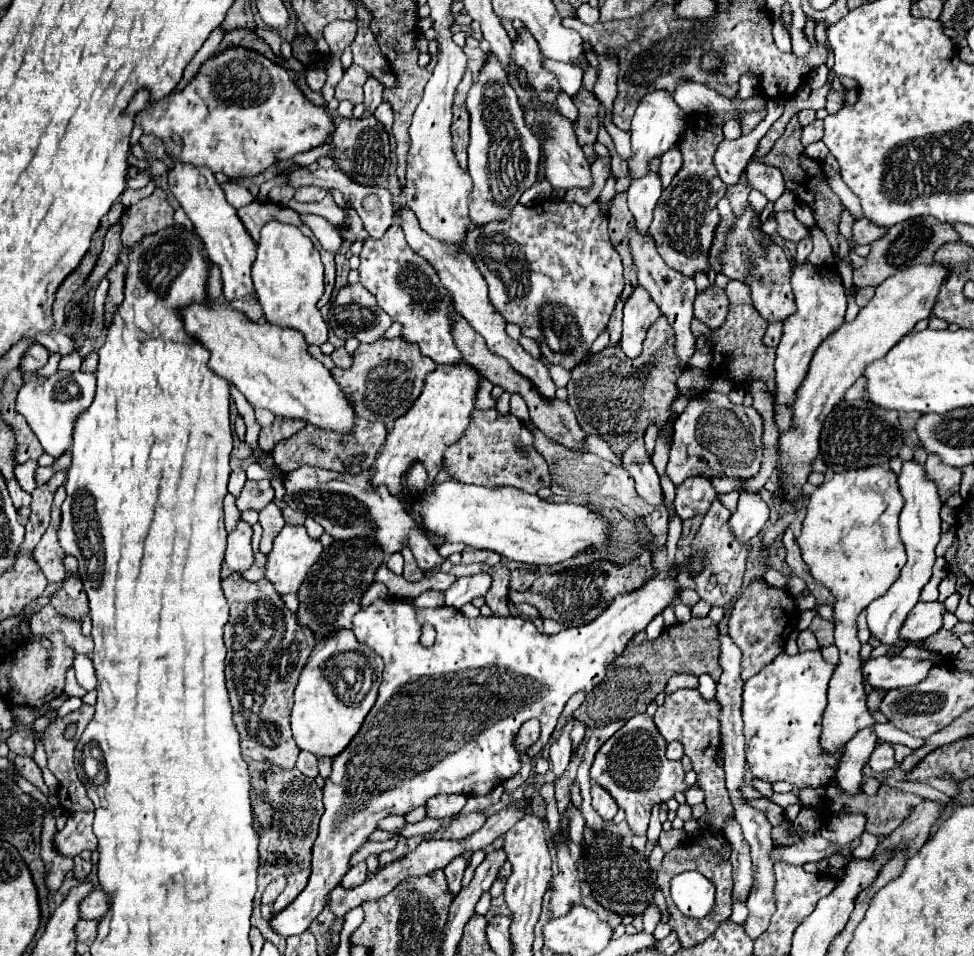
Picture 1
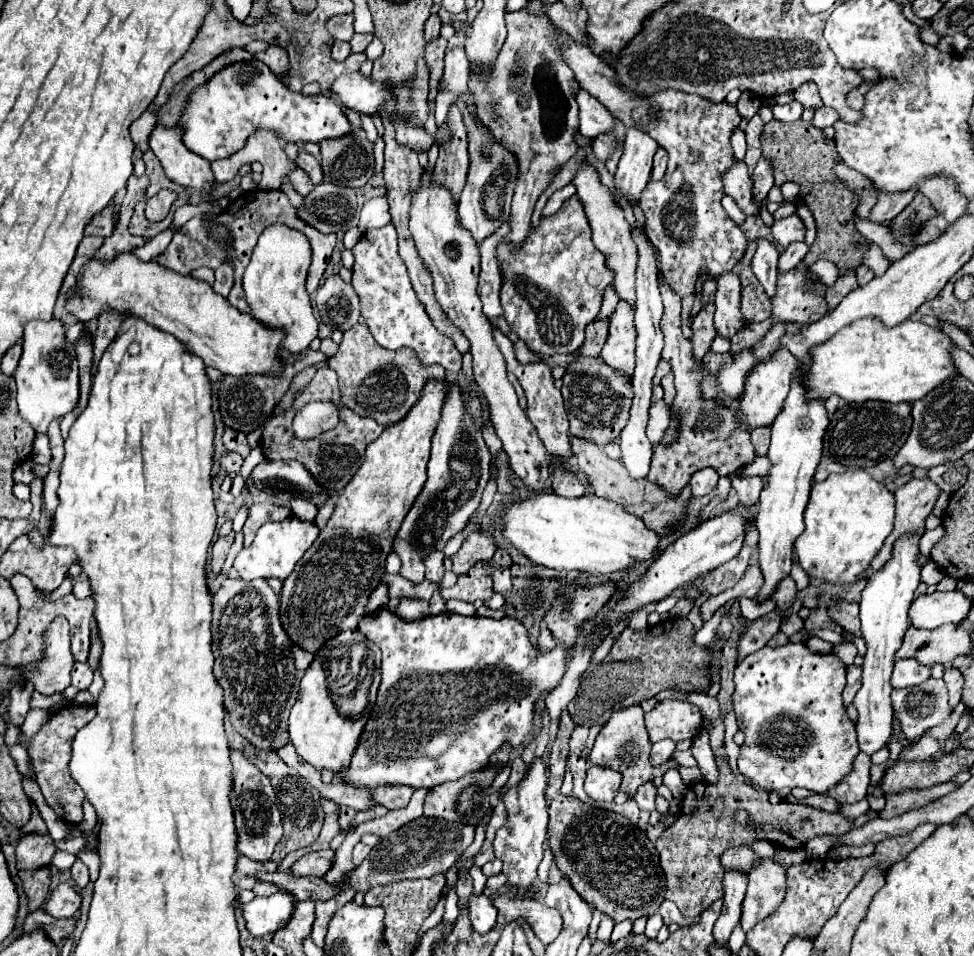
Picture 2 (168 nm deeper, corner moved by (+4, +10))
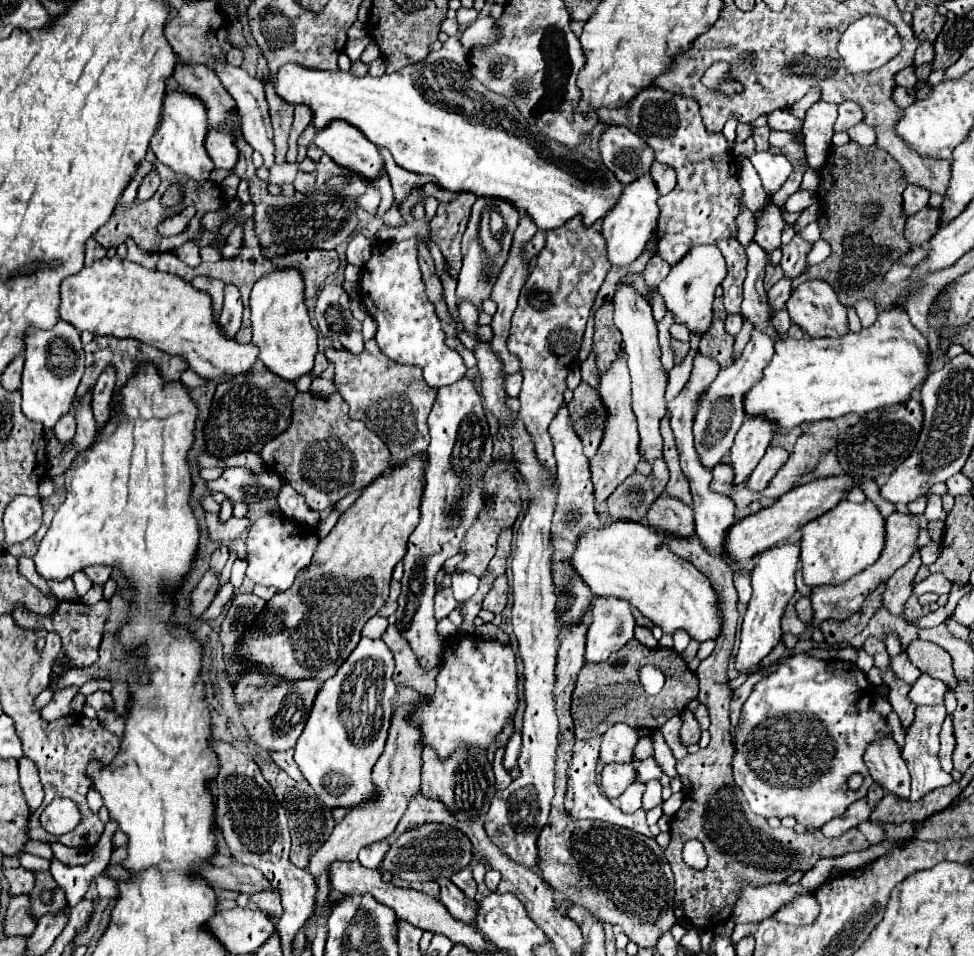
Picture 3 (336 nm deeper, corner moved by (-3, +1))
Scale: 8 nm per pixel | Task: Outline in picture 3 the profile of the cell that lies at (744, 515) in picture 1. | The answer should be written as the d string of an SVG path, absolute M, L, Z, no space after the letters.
M768 445L766 455L762 457L760 465L752 471L750 479L748 479L748 489L752 491L762 491L766 487L766 483L776 475L776 471L786 463L788 459L788 451L780 445Z

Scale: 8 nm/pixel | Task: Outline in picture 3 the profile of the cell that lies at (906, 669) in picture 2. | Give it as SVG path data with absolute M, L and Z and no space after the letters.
M920 675L916 679L916 683L912 685L910 699L916 705L938 705L938 703L944 703L946 691L950 691L950 687L946 683L934 679L934 677Z

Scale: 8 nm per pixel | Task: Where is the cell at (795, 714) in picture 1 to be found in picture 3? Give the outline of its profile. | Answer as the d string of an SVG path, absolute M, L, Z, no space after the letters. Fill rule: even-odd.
M798 653L782 663L770 677L756 683L752 695L746 699L740 721L734 729L734 757L732 771L734 781L746 795L750 809L762 817L794 817L806 829L820 829L834 817L840 817L848 805L866 797L872 785L870 773L862 761L870 743L892 737L892 729L886 717L872 709L874 687L866 679L866 673L854 663L844 661L820 661L808 653ZM862 773L864 783L860 791L848 789L848 775Z

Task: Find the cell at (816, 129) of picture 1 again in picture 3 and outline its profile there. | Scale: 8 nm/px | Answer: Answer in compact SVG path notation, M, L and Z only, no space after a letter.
M844 101L842 105L838 105L838 119L836 119L834 129L836 131L848 131L850 127L854 127L862 121L864 121L862 107L854 101Z

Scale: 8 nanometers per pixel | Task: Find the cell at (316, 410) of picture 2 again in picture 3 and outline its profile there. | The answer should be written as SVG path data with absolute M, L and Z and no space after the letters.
M366 341L364 351L354 357L350 351L342 349L326 349L326 357L330 363L336 365L336 377L334 377L334 385L338 387L340 395L344 395L344 401L350 405L350 417L360 419L366 423L368 429L372 429L388 447L392 461L390 467L398 467L402 465L408 457L412 455L424 455L426 447L430 443L430 435L428 435L428 413L436 401L436 389L430 389L422 377L422 369L414 367L414 365L398 365L396 361L390 361L376 345L376 341Z

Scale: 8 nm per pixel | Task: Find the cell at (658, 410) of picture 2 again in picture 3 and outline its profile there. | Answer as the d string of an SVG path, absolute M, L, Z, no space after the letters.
M690 334L690 351L688 355L679 366L675 366L669 371L669 381L665 392L667 403L680 394L688 381L693 366L694 354L699 348L699 343L700 337Z

